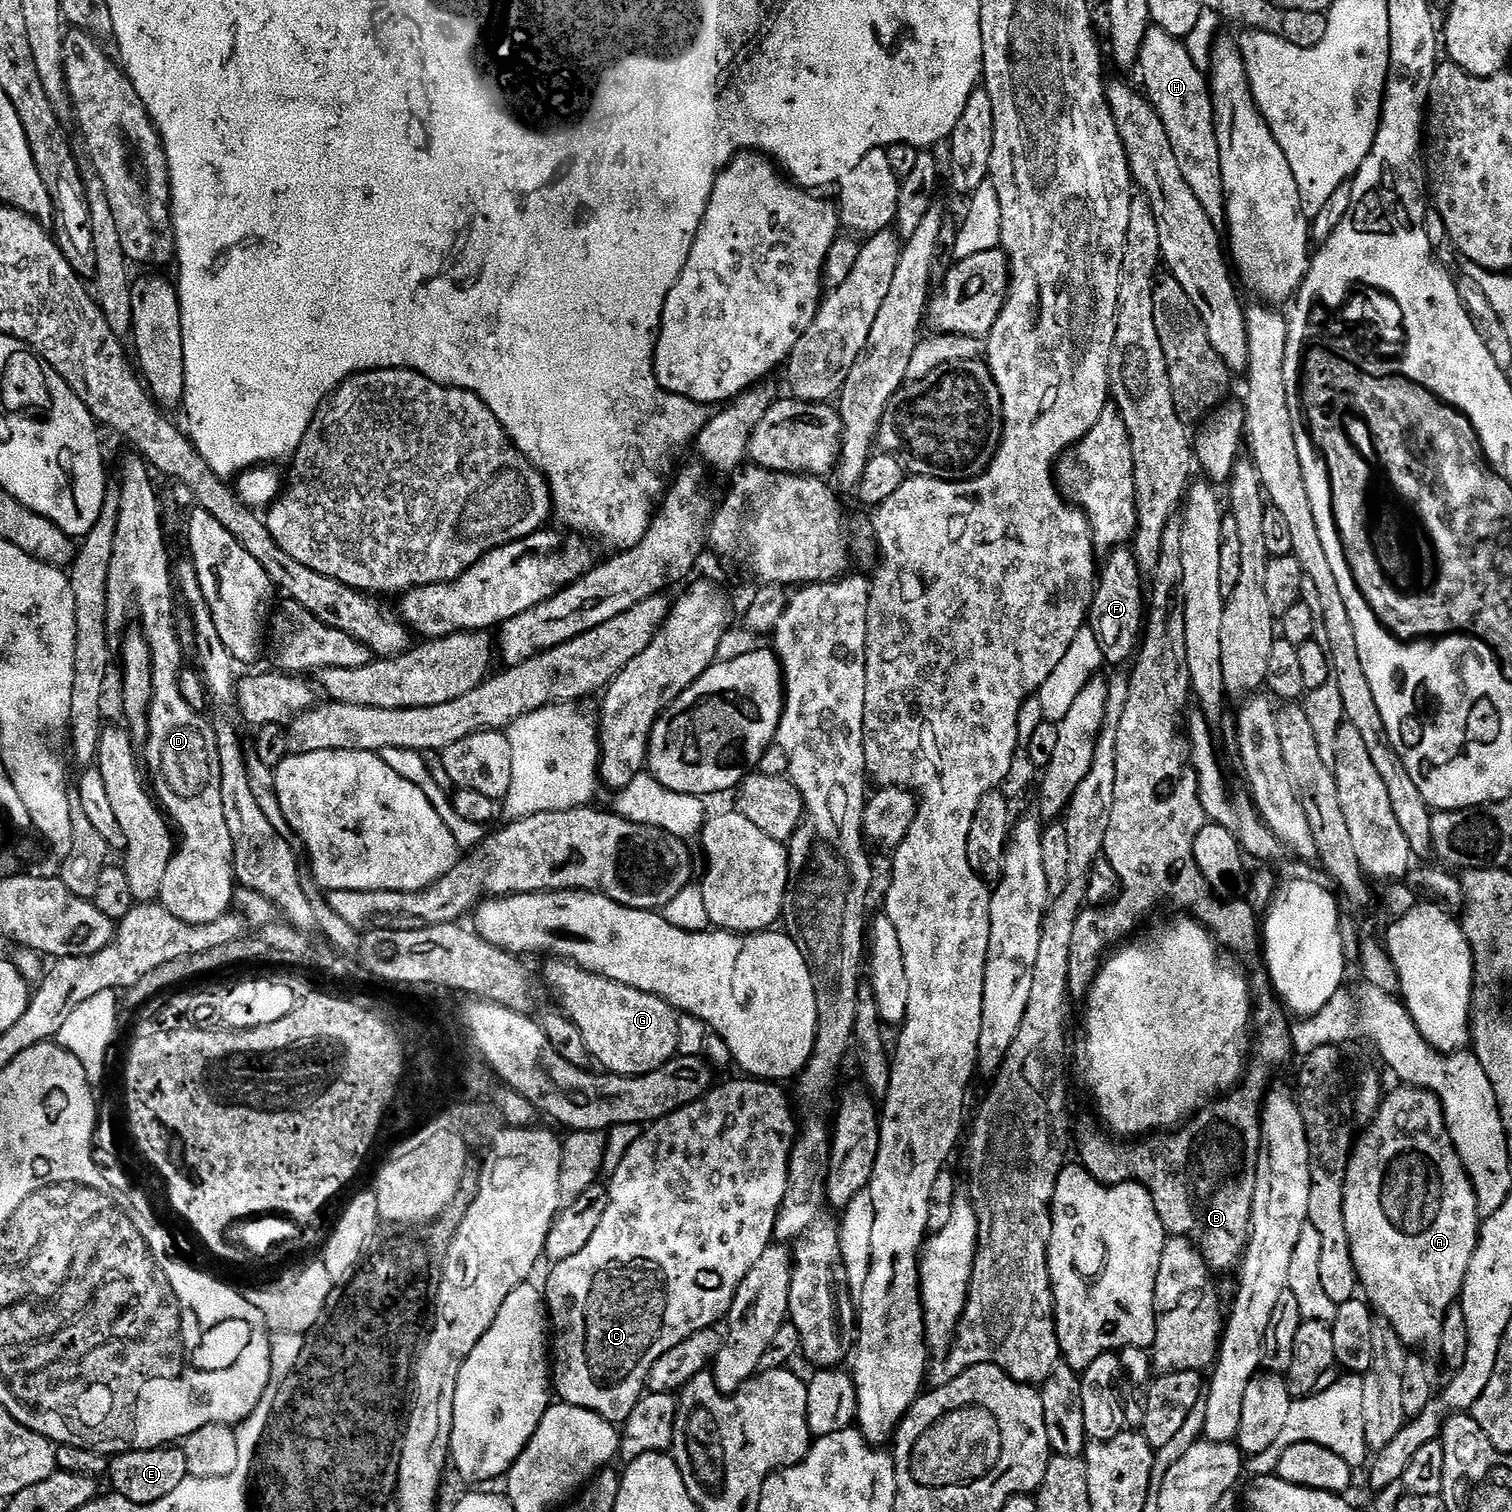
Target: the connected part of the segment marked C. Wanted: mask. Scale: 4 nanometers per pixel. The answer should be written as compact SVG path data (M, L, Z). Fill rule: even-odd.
M755 1078L739 1079L732 1080L729 1084L717 1083L701 1100L679 1108L677 1112L645 1127L634 1146L626 1150L626 1158L622 1158L618 1170L610 1174L606 1184L609 1205L602 1214L598 1228L591 1235L590 1242L573 1257L551 1265L552 1273L548 1276L548 1285L543 1285L542 1291L550 1317L550 1328L554 1333L550 1344L550 1380L554 1385L555 1395L557 1392L560 1395L557 1397L563 1403L597 1412L611 1424L623 1425L646 1392L650 1366L654 1366L654 1362L658 1362L658 1358L662 1358L666 1350L674 1350L674 1346L690 1338L690 1334L723 1321L727 1317L728 1307L734 1302L738 1286L744 1281L754 1262L758 1262L758 1258L762 1258L762 1254L773 1243L776 1219L788 1185L788 1163L792 1157L792 1145L798 1135L798 1116L794 1111L793 1101L792 1104L788 1101L788 1096L780 1089L783 1087L779 1083Z

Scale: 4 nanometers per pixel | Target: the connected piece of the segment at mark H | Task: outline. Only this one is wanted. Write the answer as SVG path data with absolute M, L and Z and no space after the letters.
M1155 26L1149 27L1140 47L1139 72L1144 79L1146 99L1156 109L1158 118L1162 118L1182 178L1186 178L1190 190L1194 190L1194 198L1198 198L1202 210L1206 210L1213 223L1223 225L1226 201L1209 77L1196 65L1194 58L1190 58L1188 45L1183 39L1166 34L1166 30Z

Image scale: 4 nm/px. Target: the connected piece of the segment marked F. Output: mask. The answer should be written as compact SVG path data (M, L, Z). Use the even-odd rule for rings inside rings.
M1131 547L1114 548L1107 553L1105 562L1098 572L1098 583L1096 593L1092 599L1092 606L1088 610L1087 627L1094 630L1094 638L1098 638L1098 650L1102 650L1105 665L1122 664L1127 659L1133 657L1134 651L1137 649L1138 643L1142 638L1142 623L1146 616L1146 594L1142 592L1140 579L1142 573L1136 555L1132 553Z

